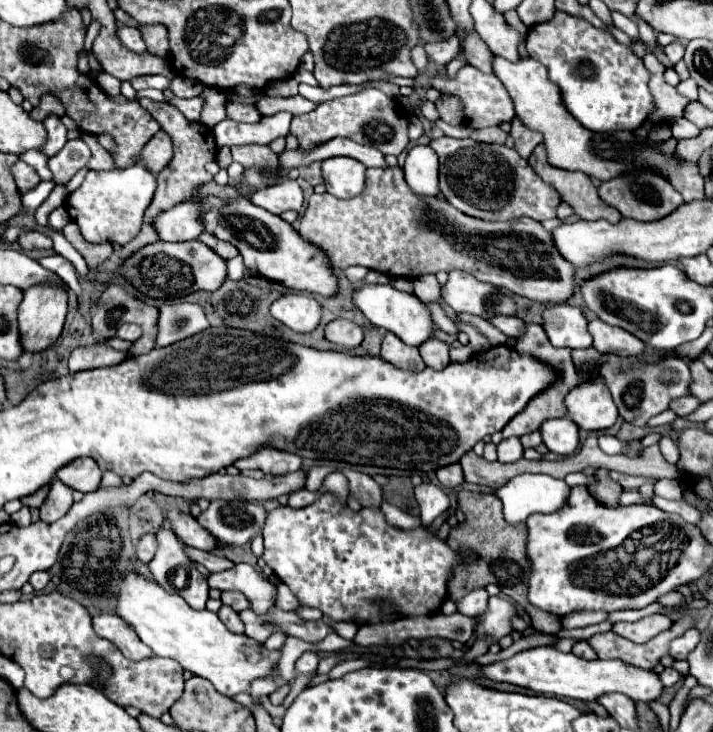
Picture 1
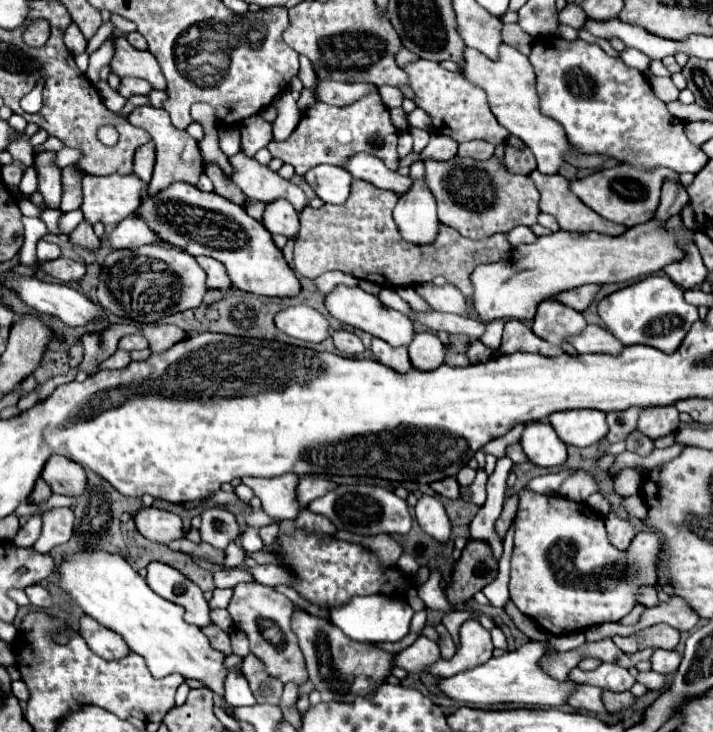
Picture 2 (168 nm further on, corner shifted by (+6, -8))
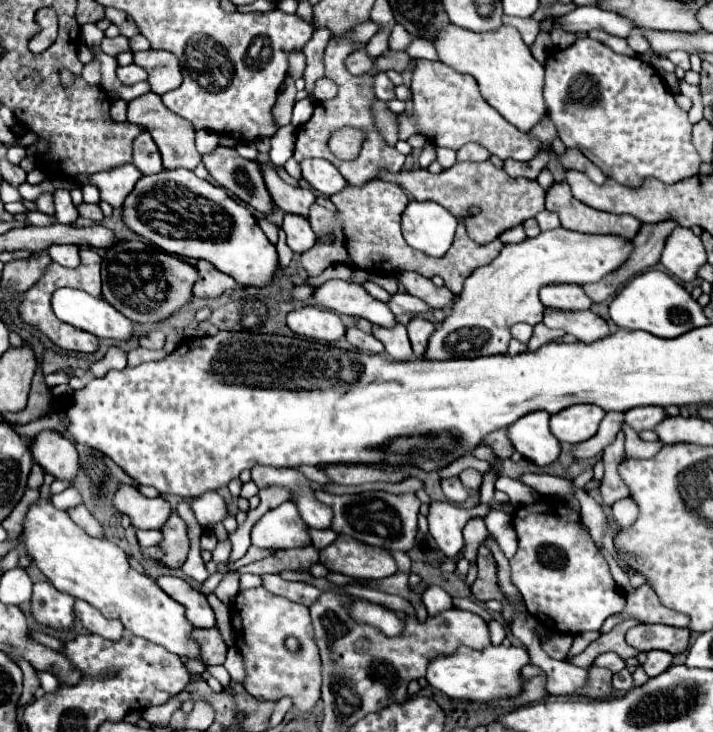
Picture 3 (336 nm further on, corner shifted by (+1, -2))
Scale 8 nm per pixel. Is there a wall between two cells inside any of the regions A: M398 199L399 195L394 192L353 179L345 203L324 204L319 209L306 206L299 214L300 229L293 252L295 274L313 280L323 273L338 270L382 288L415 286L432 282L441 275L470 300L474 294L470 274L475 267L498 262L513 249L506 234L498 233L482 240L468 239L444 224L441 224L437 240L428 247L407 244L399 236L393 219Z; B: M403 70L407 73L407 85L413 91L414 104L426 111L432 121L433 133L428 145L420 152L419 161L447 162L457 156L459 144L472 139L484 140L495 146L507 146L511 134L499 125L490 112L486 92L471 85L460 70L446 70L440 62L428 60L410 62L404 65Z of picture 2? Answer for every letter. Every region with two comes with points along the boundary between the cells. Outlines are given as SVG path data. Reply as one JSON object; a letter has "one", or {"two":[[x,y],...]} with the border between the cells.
{"A":"one","B":{"two":[[433,133],[449,136],[458,144]]}}

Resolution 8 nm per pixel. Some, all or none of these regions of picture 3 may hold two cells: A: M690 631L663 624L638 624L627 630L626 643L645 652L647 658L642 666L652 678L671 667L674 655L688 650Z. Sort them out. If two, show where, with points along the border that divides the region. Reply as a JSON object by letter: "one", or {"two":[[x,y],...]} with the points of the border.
{"A":{"two":[[646,654],[649,650],[658,648],[668,651],[673,655]]}}

